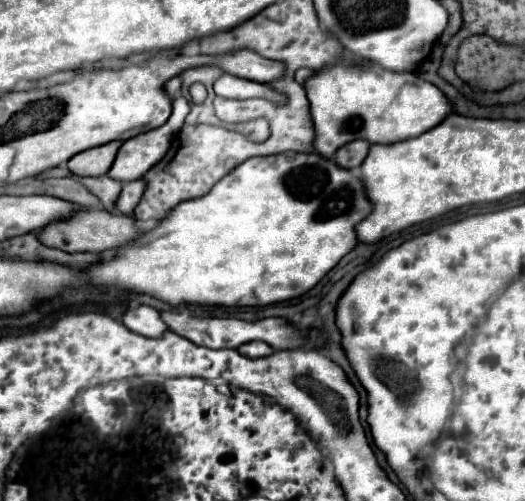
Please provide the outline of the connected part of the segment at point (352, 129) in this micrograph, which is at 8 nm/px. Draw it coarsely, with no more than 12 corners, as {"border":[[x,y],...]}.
{"border":[[340,61],[304,89],[324,157],[456,111],[436,85]]}

